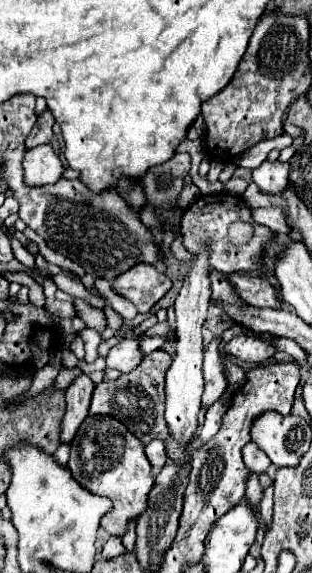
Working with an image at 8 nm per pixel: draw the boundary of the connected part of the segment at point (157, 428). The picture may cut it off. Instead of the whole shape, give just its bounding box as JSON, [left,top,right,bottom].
[90,351,172,445]

